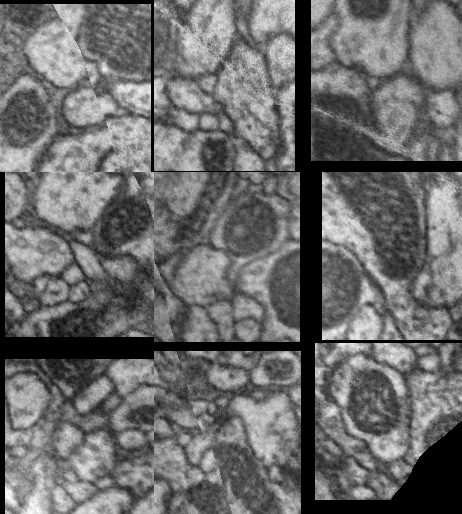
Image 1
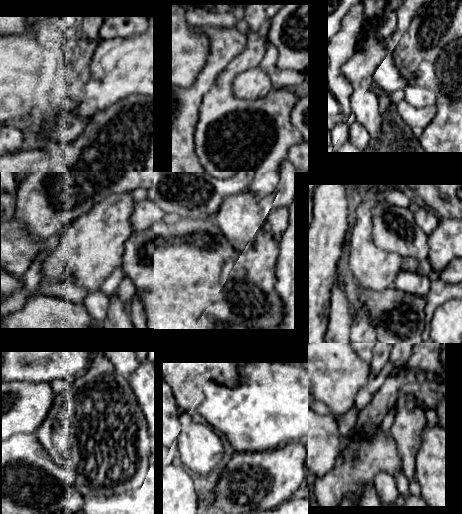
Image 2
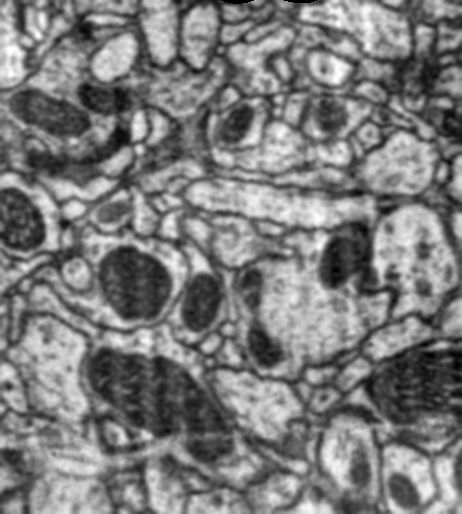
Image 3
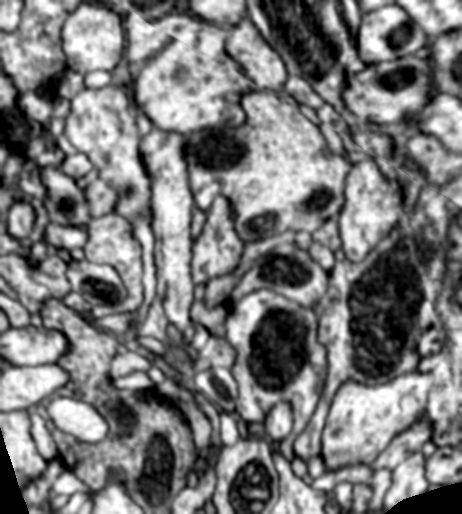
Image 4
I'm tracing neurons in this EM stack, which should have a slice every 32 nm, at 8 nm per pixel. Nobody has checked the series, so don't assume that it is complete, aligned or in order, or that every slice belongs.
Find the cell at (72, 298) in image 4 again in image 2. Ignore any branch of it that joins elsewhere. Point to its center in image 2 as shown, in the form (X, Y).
(426, 219)

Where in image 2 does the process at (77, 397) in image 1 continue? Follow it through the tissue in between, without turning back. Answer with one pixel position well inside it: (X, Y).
(414, 284)

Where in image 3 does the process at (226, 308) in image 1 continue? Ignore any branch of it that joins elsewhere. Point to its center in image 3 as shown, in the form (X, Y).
(201, 232)

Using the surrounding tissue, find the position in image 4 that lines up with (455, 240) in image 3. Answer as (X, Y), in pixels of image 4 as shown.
(162, 43)

